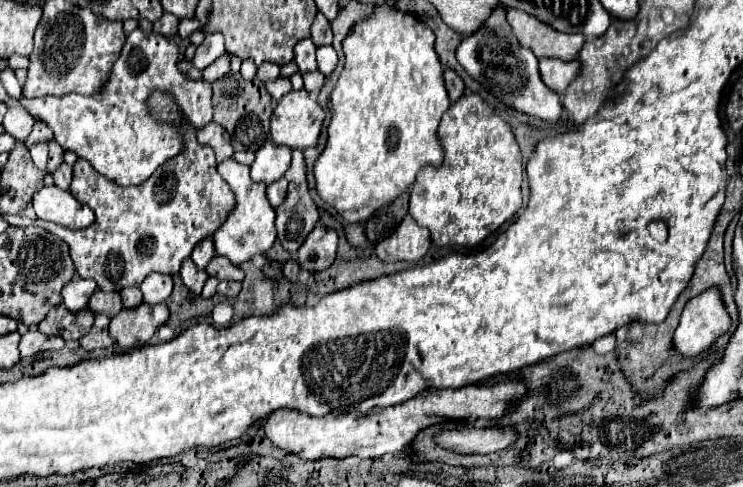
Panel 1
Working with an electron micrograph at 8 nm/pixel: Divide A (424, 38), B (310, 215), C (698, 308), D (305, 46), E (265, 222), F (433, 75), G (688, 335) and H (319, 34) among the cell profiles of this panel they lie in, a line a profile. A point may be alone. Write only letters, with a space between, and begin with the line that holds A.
A F
B
C G
D
E
H

